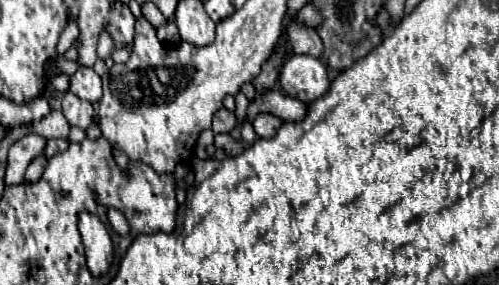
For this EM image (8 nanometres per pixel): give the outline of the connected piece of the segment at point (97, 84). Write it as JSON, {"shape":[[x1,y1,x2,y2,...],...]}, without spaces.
{"shape":[[79,67,77,73,71,77,71,91,79,99,97,103,101,99,101,77,89,67]]}

